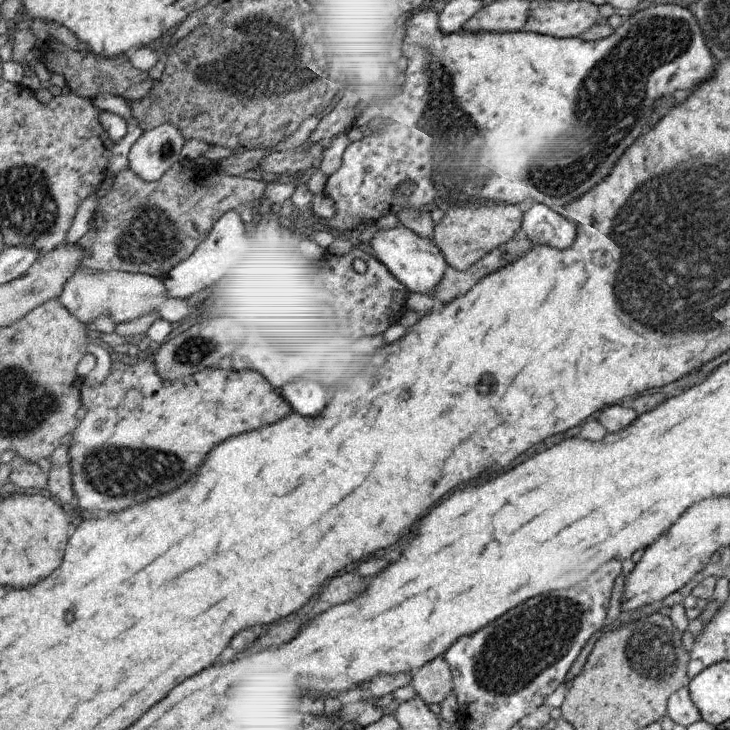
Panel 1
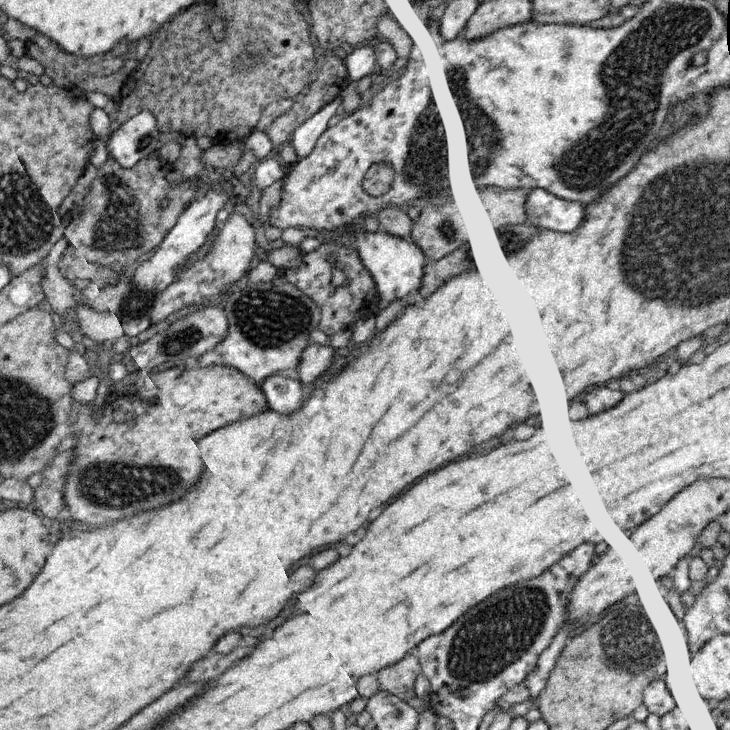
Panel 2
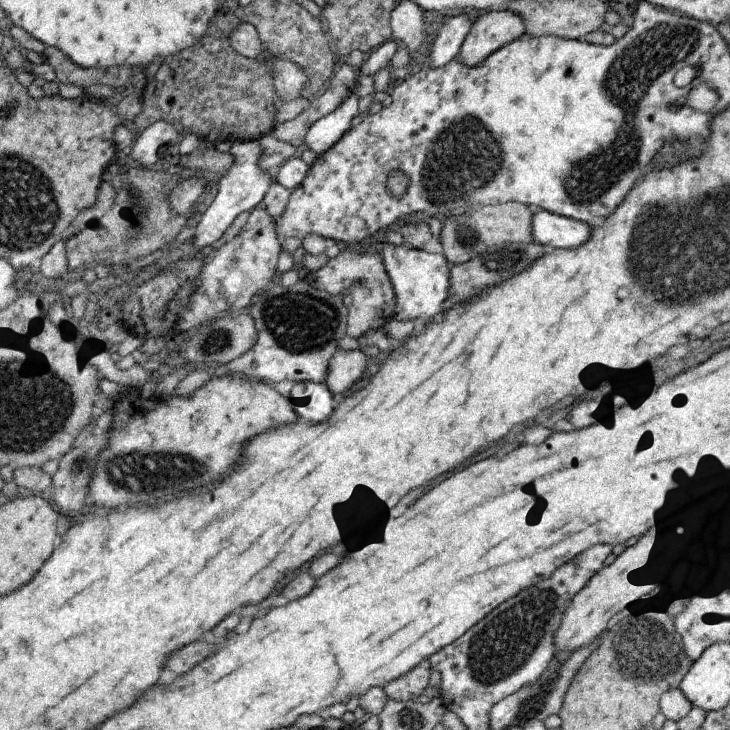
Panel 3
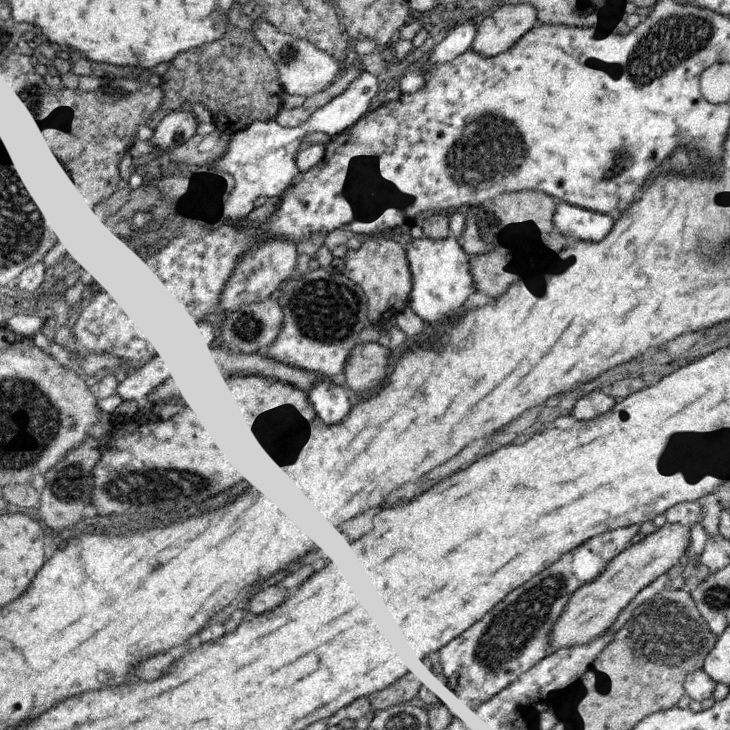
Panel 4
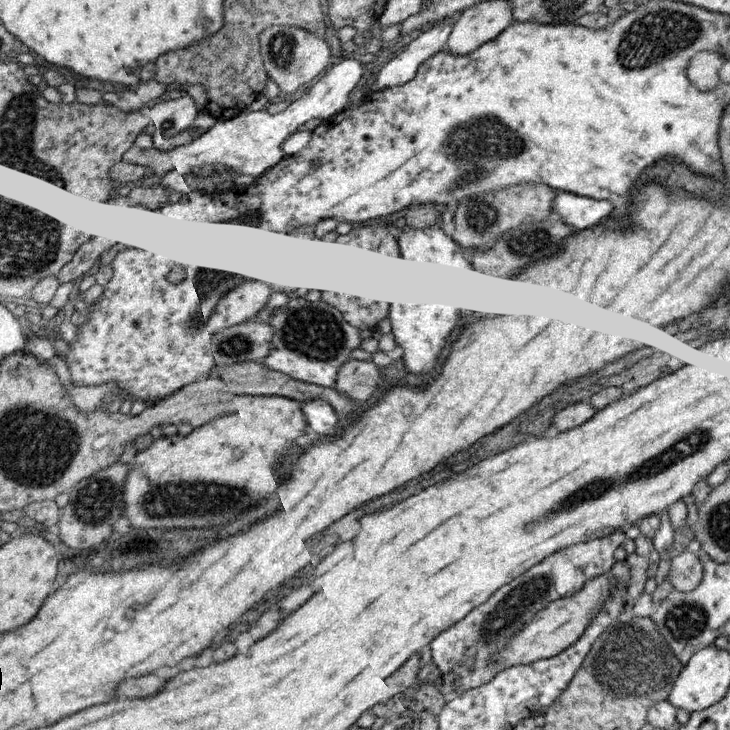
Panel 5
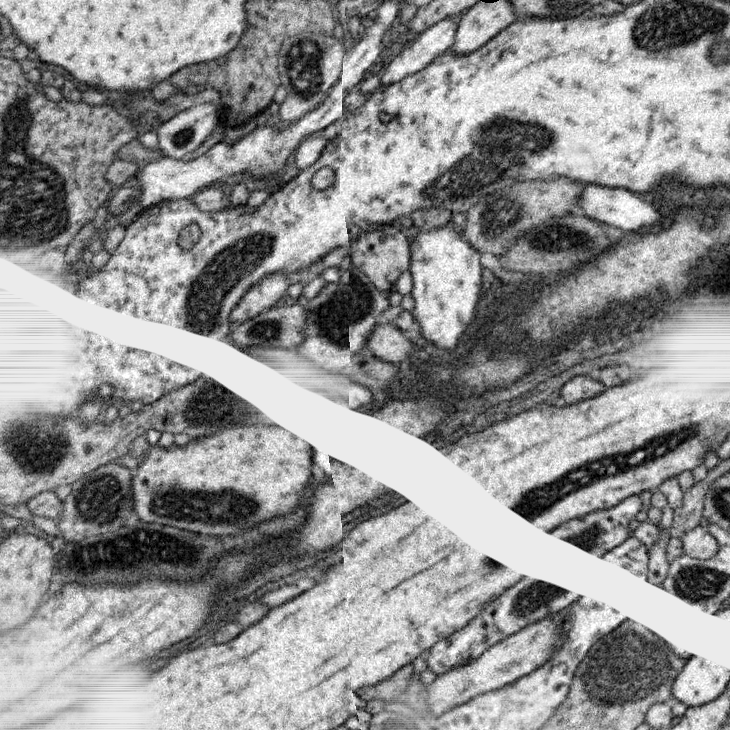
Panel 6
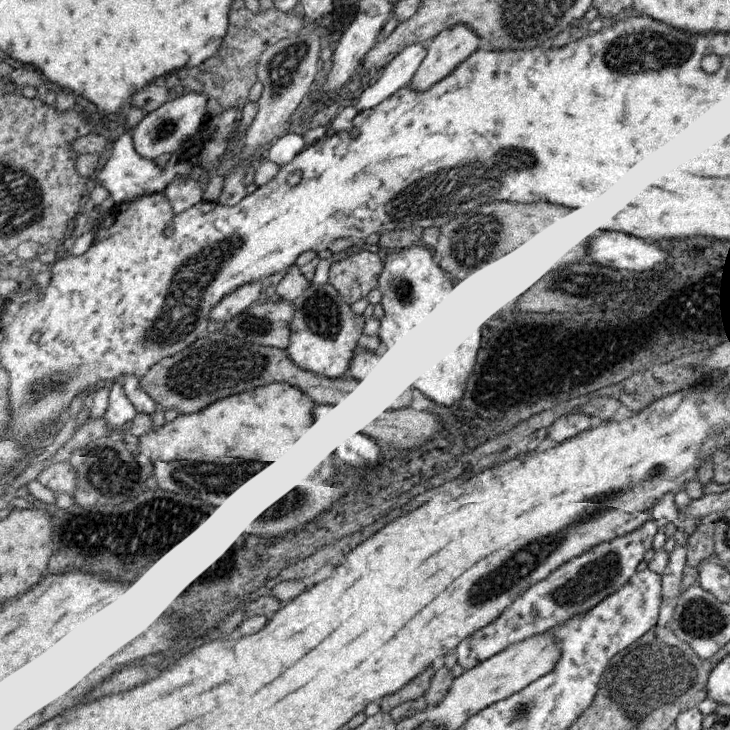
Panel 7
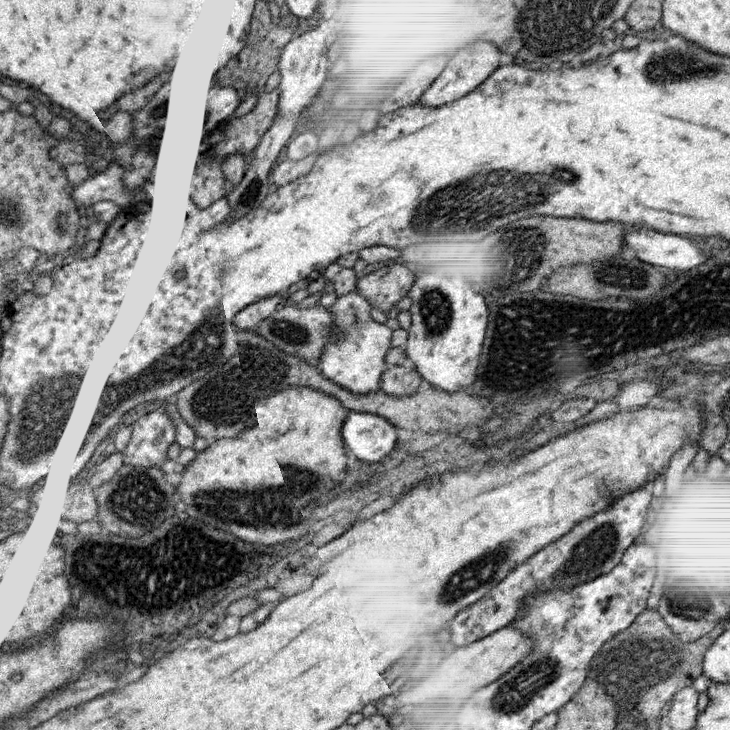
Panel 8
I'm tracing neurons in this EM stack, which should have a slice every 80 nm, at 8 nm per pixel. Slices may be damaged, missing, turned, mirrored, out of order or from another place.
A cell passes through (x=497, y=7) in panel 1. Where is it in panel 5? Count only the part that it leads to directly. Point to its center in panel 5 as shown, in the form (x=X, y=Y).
(x=481, y=22)

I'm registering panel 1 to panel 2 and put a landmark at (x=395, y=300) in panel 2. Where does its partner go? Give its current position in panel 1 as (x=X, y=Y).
(x=424, y=309)

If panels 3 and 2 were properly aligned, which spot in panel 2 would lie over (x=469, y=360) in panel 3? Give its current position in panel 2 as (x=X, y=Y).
(x=447, y=357)

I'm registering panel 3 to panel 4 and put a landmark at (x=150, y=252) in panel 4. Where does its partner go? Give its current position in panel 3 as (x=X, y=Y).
(x=133, y=265)

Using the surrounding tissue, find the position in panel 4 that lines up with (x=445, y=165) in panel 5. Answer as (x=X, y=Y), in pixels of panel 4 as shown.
(x=462, y=178)

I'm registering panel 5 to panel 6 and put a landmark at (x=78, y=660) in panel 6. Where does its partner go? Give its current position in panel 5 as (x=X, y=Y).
(x=83, y=663)

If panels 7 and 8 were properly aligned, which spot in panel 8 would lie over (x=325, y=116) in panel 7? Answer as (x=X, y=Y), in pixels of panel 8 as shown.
(x=342, y=116)

